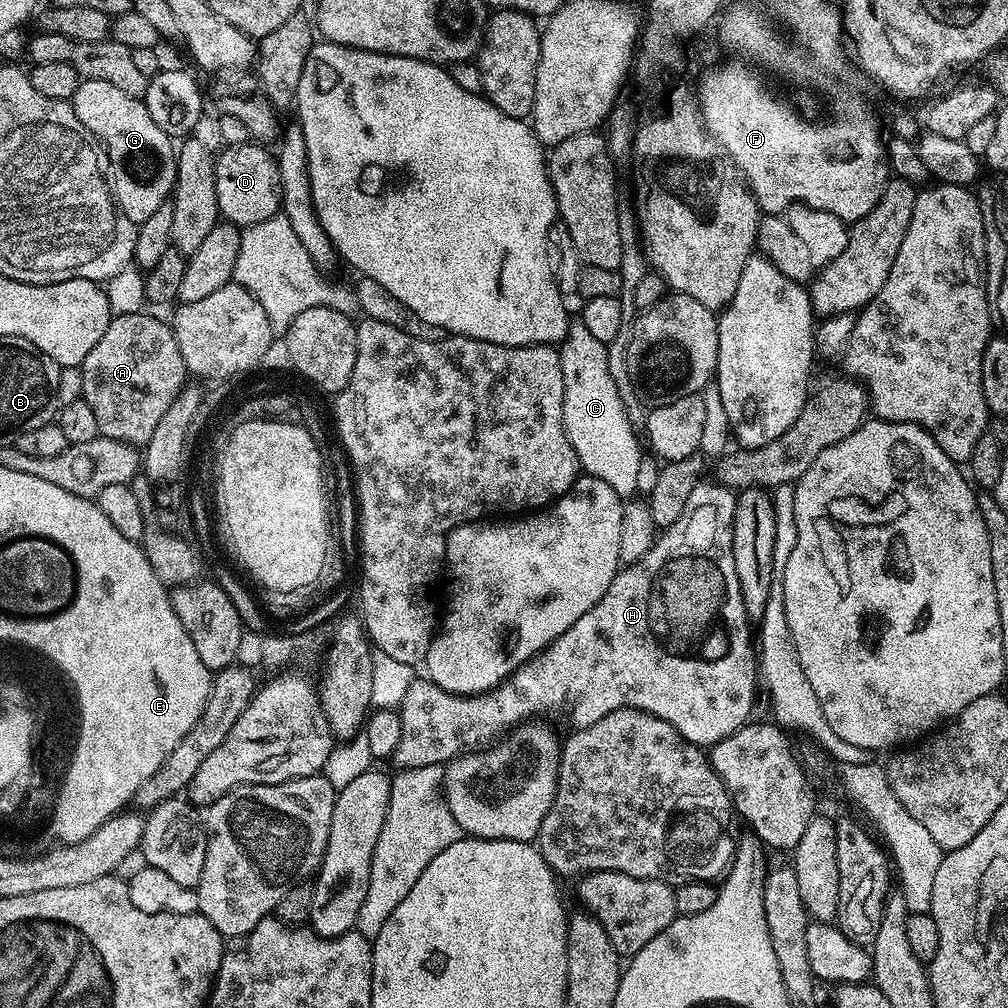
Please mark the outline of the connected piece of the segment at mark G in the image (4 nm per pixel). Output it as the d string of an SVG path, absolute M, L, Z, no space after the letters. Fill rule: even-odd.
M81 79L70 103L85 130L104 143L107 163L108 160L112 163L110 191L120 215L131 224L144 224L171 191L178 155L173 137L166 135L150 118L143 99L114 90L110 82Z

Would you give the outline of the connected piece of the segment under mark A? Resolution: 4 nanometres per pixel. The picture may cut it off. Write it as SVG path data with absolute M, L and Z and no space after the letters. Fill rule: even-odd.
M113 315L102 338L98 338L98 346L86 354L78 368L79 395L94 412L100 435L133 446L150 442L158 421L186 387L186 369L171 327L144 315Z

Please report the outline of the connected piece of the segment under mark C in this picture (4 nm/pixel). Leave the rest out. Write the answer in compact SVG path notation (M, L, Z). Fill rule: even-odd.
M594 334L565 337L559 345L560 365L564 375L564 428L587 475L606 482L622 498L637 491L639 462L642 457L636 441L637 429L624 411L607 365L608 345L598 342Z

